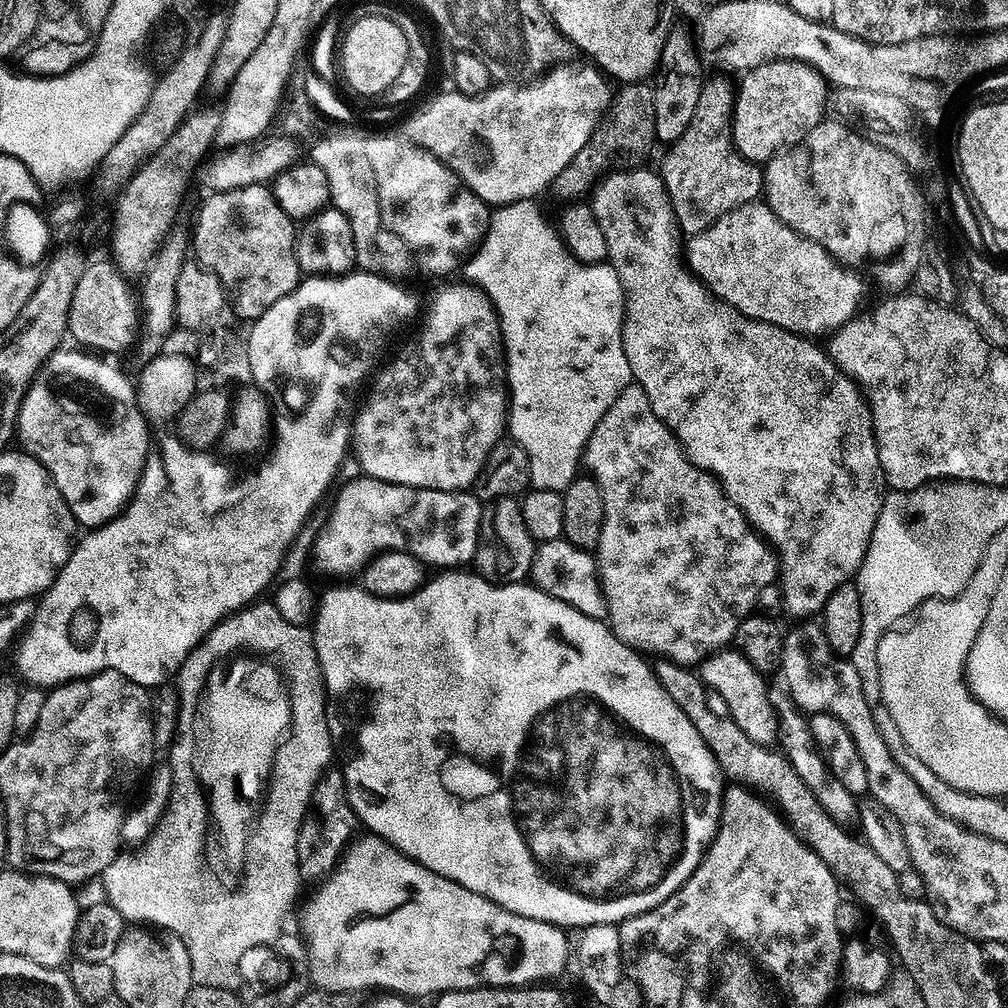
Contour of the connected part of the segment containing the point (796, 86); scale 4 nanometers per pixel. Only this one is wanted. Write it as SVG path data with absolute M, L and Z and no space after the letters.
M771 60L743 73L744 80L735 89L736 103L732 105L732 145L739 156L753 162L767 162L781 150L795 146L825 119L824 103L828 100L830 85L815 68L800 60Z

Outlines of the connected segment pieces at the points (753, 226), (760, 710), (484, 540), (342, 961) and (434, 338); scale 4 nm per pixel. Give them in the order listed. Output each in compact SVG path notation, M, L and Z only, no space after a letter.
M753 202L738 206L734 210L722 214L722 218L715 220L705 232L699 232L696 236L687 237L686 267L693 276L697 276L698 279L708 287L712 292L712 295L717 296L722 302L734 306L734 310L738 310L742 315L749 316L755 320L761 320L767 324L773 324L786 332L795 332L805 338L820 338L816 336L822 335L821 337L823 337L825 334L831 334L843 328L845 324L849 323L849 321L861 311L861 309L859 310L860 299L864 296L865 277L861 275L859 271L853 270L837 262L825 248L818 246L818 242L814 242L810 238L806 238L802 234L790 230L790 226L786 226L786 222L779 220L777 216L770 211L767 203L764 202Z
M725 646L707 656L698 665L698 675L705 688L718 691L726 698L729 716L738 726L742 726L746 738L765 746L777 743L779 737L779 719L775 706L769 696L770 686L764 682L765 677L735 647Z
M503 496L491 501L480 513L480 537L474 557L474 568L491 584L519 584L532 571L532 559L538 544L532 539L526 522L522 522L520 500Z
M364 834L364 836L359 840L359 838L353 839L349 843L348 847L344 849L344 854L340 858L339 864L324 877L323 880L319 881L315 885L316 893L309 898L304 904L304 909L300 912L300 928L298 928L299 935L303 937L304 944L308 949L308 975L310 977L311 983L315 985L317 989L326 992L354 992L357 994L364 994L367 988L380 988L376 990L383 990L388 994L399 994L409 998L421 998L420 996L429 996L429 998L435 997L441 992L465 992L468 988L523 988L525 986L536 986L541 982L552 982L555 976L560 976L564 972L564 967L567 966L568 960L570 964L570 940L568 944L569 933L565 929L554 925L547 924L541 920L535 920L534 918L526 918L522 914L514 914L510 910L506 910L501 904L495 904L490 898L486 898L482 894L478 894L474 890L466 890L466 886L458 886L458 882L454 882L448 878L442 878L438 874L434 874L430 870L426 870L424 866L418 864L411 860L408 856L403 856L399 850L397 850L393 844L389 844L387 840L382 839L382 837L375 834Z
M444 282L440 289L432 296L432 301L427 301L426 307L422 312L422 319L419 321L420 324L420 333L416 336L416 348L420 353L417 356L400 356L397 360L392 360L380 373L377 371L375 375L371 377L372 380L372 389L368 392L368 397L360 404L360 409L357 412L354 412L354 415L351 417L350 423L352 425L352 438L350 441L351 451L356 452L356 460L360 463L360 472L365 476L372 476L375 480L382 480L384 482L390 482L391 484L401 484L402 486L410 486L411 488L429 488L430 490L442 490L443 492L459 492L461 490L468 490L475 485L476 481L480 478L480 471L484 468L484 463L486 458L490 454L490 450L494 450L494 446L500 443L502 437L506 432L506 421L508 418L508 398L506 395L506 377L504 375L504 349L502 347L502 337L500 334L500 321L496 318L496 311L492 305L492 300L484 293L481 288L477 288L474 283L461 282L462 284L448 284L452 282Z

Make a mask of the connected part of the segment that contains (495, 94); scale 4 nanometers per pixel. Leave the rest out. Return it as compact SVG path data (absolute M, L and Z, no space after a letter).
M561 62L527 82L500 82L480 96L443 92L404 124L403 139L438 157L489 206L547 193L612 106L609 77L591 62Z

